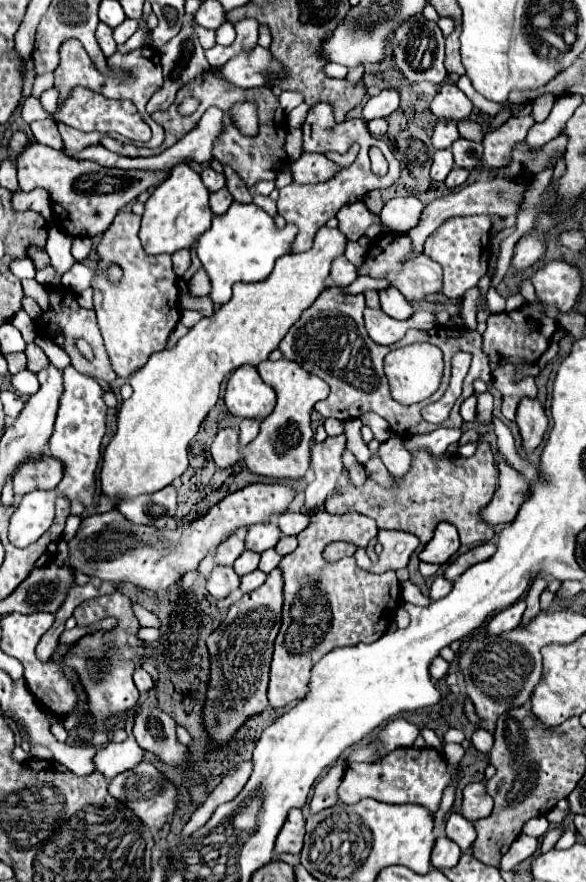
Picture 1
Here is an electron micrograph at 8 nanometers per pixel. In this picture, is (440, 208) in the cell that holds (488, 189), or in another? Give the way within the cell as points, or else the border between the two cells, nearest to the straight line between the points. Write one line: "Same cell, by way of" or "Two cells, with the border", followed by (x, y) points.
Same cell, by way of (477, 188)

